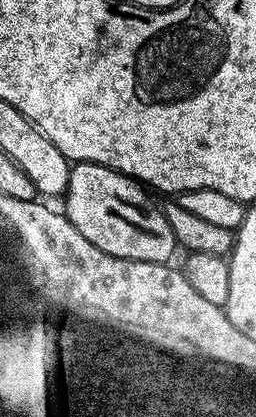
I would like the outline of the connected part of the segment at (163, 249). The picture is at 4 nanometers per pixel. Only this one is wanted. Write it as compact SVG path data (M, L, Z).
M75 162L70 168L68 192L62 198L63 212L68 221L82 235L82 239L90 239L94 247L106 251L106 255L114 255L118 259L134 259L146 263L168 263L178 253L176 236L166 219L163 208L152 202L153 194L135 177L127 177L125 173L114 171L98 163Z

